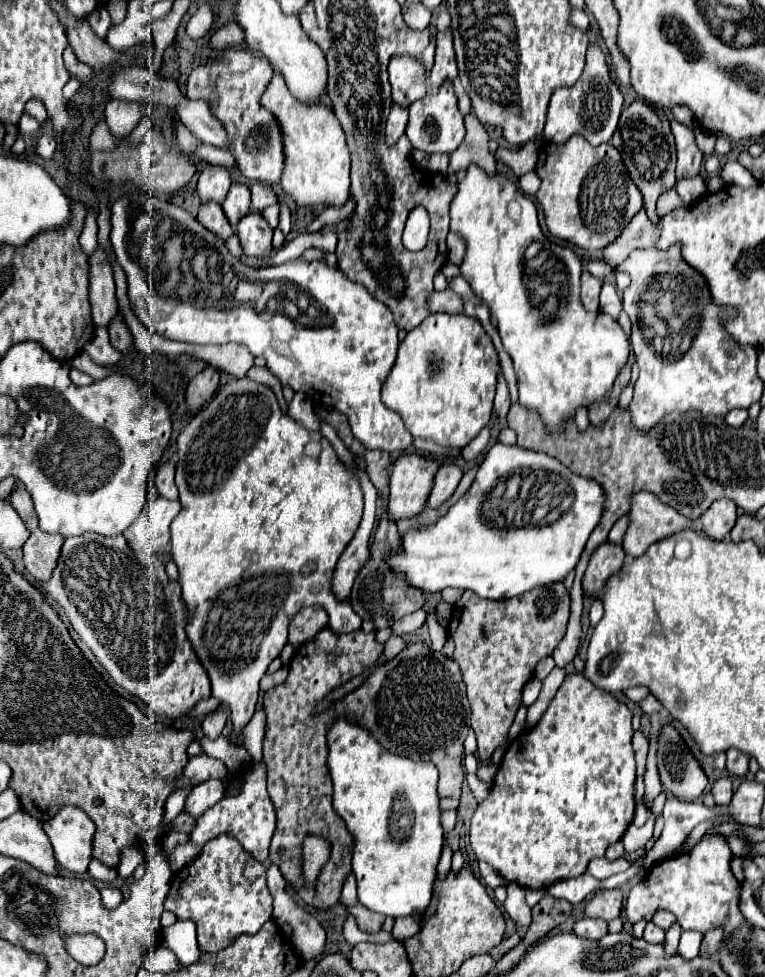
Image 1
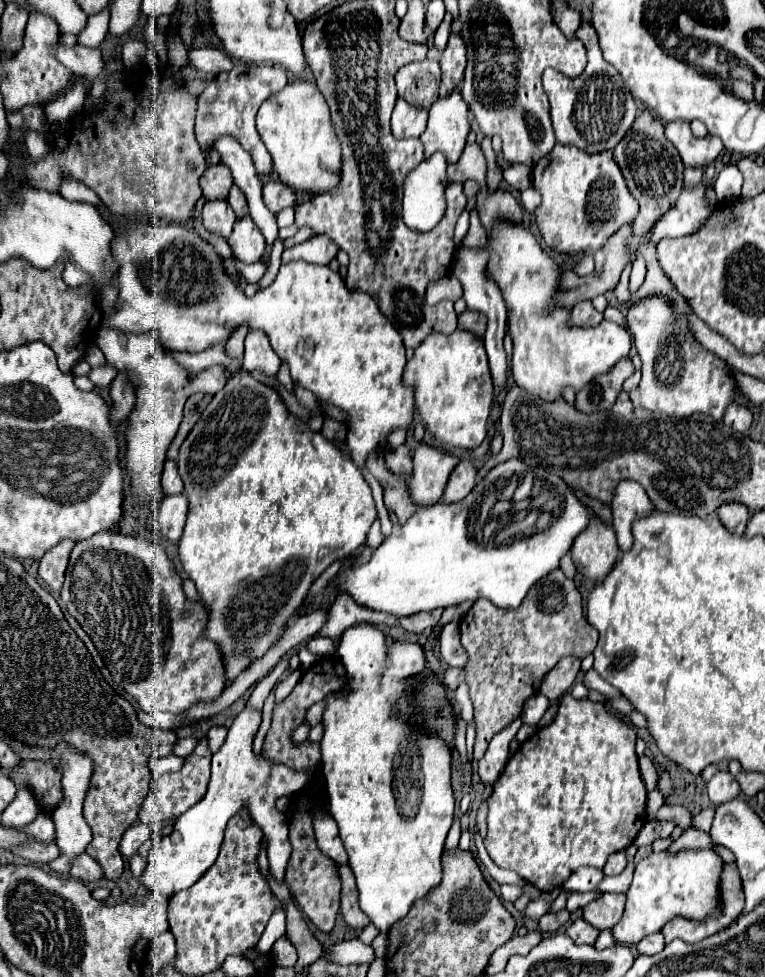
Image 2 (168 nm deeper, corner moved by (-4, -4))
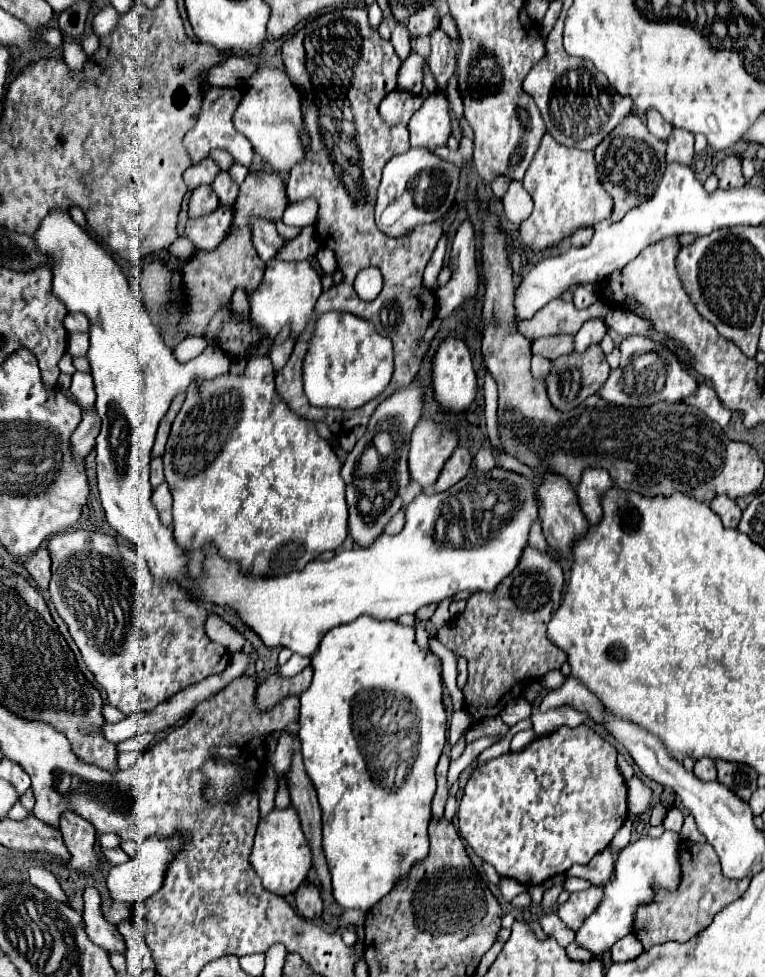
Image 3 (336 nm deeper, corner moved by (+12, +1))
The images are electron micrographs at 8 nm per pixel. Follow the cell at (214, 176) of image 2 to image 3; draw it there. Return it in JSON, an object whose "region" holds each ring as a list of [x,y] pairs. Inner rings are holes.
{"region":[[[206,157],[206,159],[202,159],[202,163],[192,165],[190,169],[186,169],[184,181],[186,181],[188,189],[196,189],[196,187],[200,187],[200,185],[210,185],[212,179],[214,179],[218,173],[220,173],[218,163],[216,163],[214,159],[210,159],[210,157]]]}

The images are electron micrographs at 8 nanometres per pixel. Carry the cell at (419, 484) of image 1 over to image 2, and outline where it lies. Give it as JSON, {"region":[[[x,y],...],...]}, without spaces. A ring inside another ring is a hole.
{"region":[[[420,444],[412,452],[412,476],[408,478],[408,492],[414,504],[432,506],[442,498],[448,476],[458,464],[458,458],[442,454],[440,450]]]}

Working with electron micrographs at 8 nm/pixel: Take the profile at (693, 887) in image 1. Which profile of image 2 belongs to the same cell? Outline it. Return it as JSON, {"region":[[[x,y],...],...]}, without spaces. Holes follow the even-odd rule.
{"region":[[[688,850],[680,852],[676,856],[668,856],[666,852],[650,854],[644,858],[640,864],[636,864],[634,870],[634,880],[626,892],[626,910],[624,910],[624,924],[622,920],[614,926],[614,938],[620,944],[638,944],[644,936],[660,932],[660,928],[676,918],[684,916],[688,920],[706,920],[708,916],[714,916],[720,912],[720,872],[724,870],[722,858],[714,850]]]}

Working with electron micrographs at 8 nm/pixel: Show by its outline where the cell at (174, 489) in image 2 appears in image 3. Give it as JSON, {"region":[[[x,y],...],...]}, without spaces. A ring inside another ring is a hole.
{"region":[[[152,459],[152,463],[150,463],[150,483],[152,483],[152,489],[156,489],[162,481],[164,481],[162,459]]]}

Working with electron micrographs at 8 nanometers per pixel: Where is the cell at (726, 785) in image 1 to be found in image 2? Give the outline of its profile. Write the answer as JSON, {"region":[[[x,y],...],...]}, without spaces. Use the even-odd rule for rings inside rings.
{"region":[[[720,770],[708,782],[708,796],[714,806],[724,804],[726,800],[734,800],[738,794],[740,794],[740,786],[736,784],[736,778],[728,770]]]}

